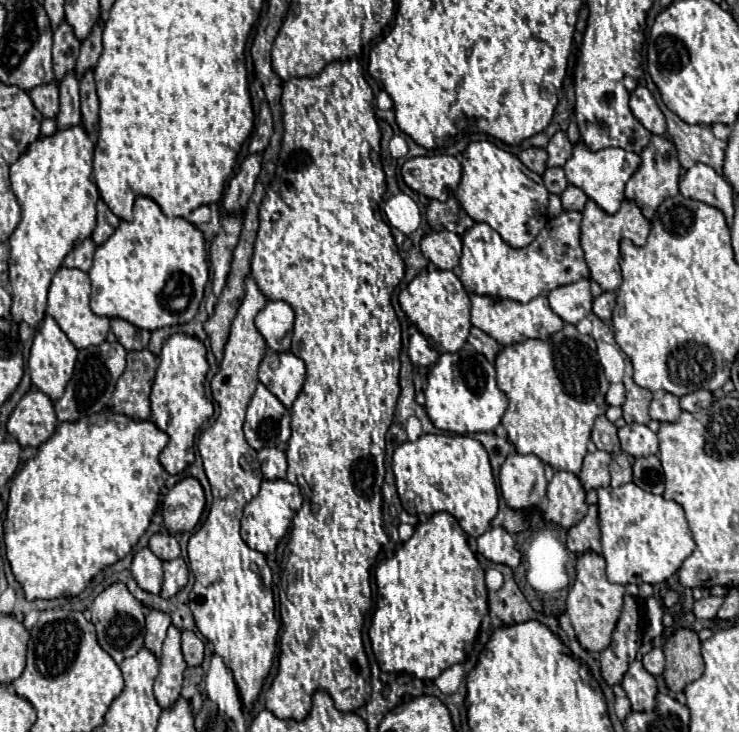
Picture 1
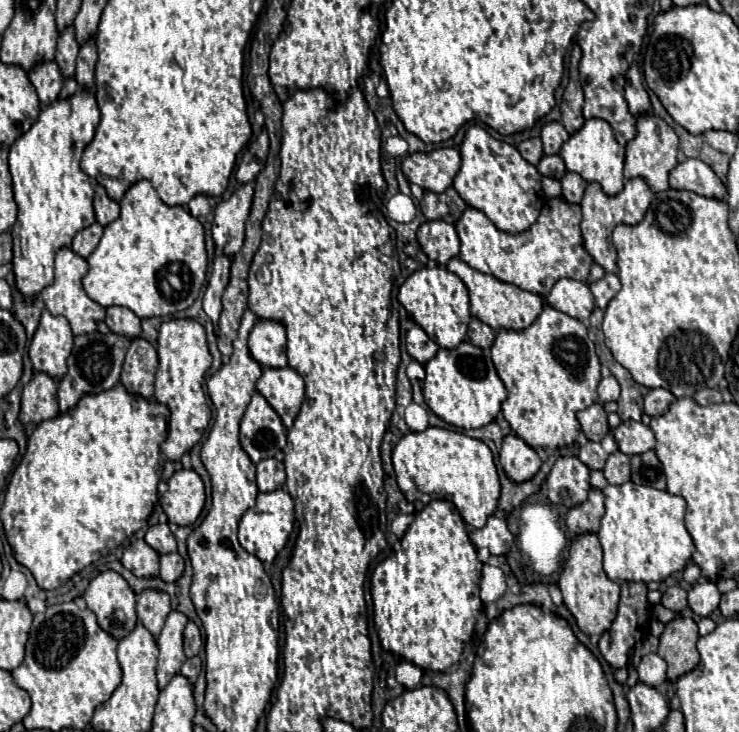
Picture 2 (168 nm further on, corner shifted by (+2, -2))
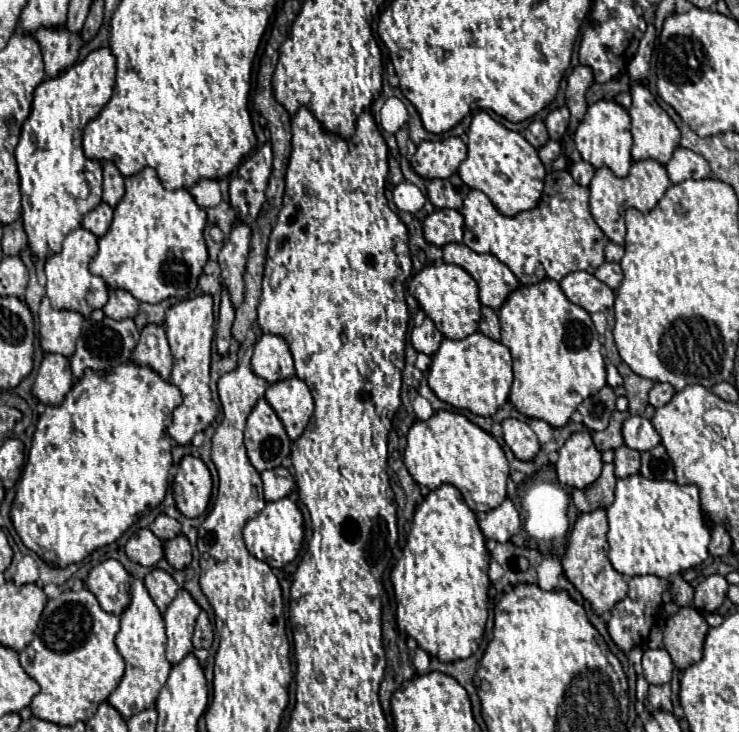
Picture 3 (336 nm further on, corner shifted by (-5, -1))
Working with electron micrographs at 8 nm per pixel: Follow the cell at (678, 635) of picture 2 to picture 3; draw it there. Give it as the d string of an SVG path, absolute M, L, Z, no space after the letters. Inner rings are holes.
M692 606L680 608L666 620L664 648L678 670L684 670L702 658L702 644L708 628L704 616Z

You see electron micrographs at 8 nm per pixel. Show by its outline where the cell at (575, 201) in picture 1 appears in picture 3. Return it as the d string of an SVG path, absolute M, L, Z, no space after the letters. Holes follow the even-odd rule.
M578 162L578 164L572 164L572 166L570 166L572 178L574 178L578 184L582 184L582 186L588 186L588 184L590 184L594 172L596 172L596 168L590 166L590 162Z

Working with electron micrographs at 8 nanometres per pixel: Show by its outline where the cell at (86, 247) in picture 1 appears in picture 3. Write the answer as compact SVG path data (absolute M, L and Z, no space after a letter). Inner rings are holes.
M100 202L94 210L90 210L84 220L82 220L82 226L90 232L94 232L96 236L104 236L106 230L110 228L110 222L112 222L112 206L108 206L106 202Z

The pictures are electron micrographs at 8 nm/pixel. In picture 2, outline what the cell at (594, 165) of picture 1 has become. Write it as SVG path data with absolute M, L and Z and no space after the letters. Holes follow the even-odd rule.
M589 119L585 125L569 137L569 141L561 149L561 159L565 161L567 171L577 173L587 183L599 183L605 195L617 195L623 191L623 163L625 163L625 147L615 141L611 125L603 119Z

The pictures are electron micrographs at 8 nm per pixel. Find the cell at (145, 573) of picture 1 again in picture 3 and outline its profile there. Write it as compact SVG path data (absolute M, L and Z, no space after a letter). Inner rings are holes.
M140 528L126 544L126 554L132 562L154 568L158 560L164 558L162 542L148 528Z

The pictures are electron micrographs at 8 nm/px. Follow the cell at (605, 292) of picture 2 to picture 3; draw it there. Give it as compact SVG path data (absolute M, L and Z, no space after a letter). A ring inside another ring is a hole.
M548 170L538 206L516 216L500 214L484 192L470 190L460 210L464 216L464 244L474 252L494 254L522 284L536 284L544 278L562 280L570 272L594 272L598 268L594 276L616 290L622 282L622 268L618 262L604 262L604 248L610 240L594 222L588 198L590 190L574 182L568 170Z

